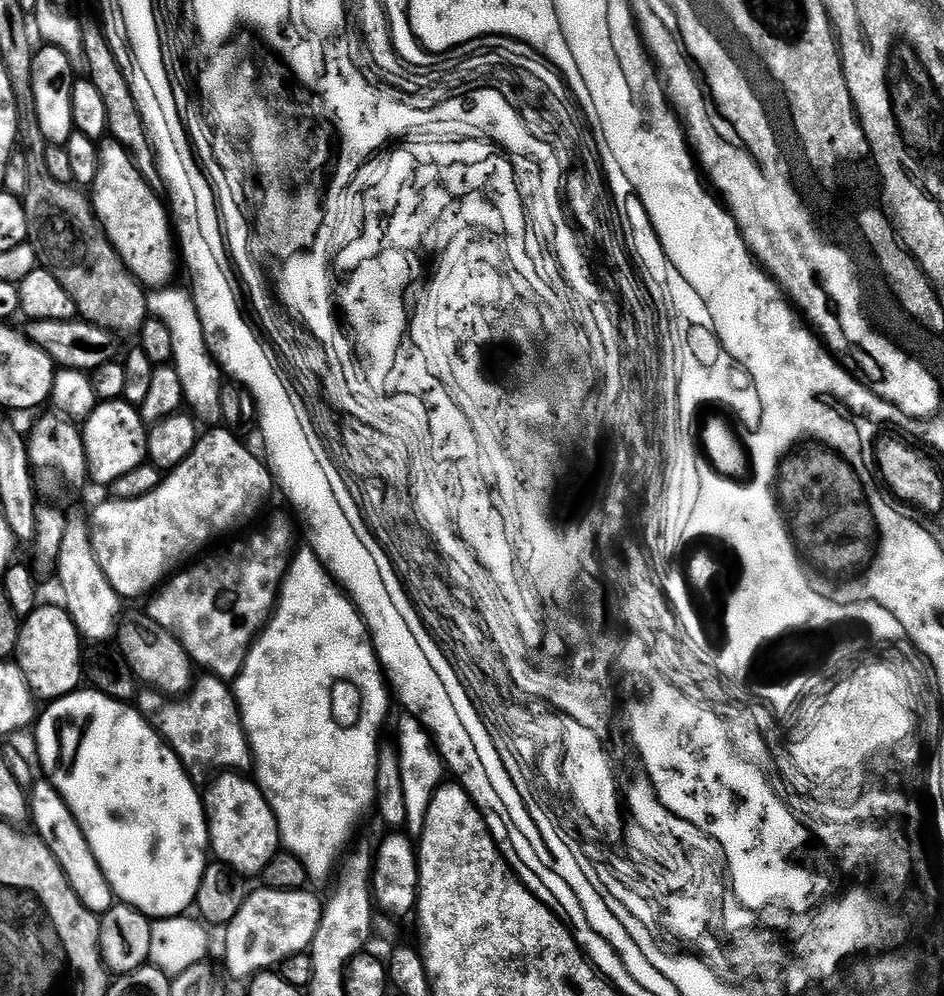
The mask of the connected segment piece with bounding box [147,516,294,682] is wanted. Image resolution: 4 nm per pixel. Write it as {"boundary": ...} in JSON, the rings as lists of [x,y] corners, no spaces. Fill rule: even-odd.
{"boundary":[[[276,516],[269,522],[265,532],[254,533],[245,544],[240,544],[237,548],[222,553],[221,556],[212,556],[209,560],[201,559],[196,562],[201,564],[193,563],[177,571],[147,601],[149,602],[147,619],[157,624],[159,628],[165,628],[170,635],[179,640],[180,645],[188,651],[188,657],[192,659],[193,665],[200,667],[201,664],[205,673],[214,675],[219,680],[235,681],[244,669],[249,648],[272,619],[280,586],[284,583],[284,575],[288,572],[293,555],[292,524],[284,516]]]}

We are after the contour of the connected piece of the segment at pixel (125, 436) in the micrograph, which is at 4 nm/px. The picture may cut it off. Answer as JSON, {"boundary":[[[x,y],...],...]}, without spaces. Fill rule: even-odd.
{"boundary":[[[123,398],[97,403],[96,409],[83,421],[82,431],[91,483],[115,485],[122,474],[148,460],[149,429],[144,423],[143,415]]]}

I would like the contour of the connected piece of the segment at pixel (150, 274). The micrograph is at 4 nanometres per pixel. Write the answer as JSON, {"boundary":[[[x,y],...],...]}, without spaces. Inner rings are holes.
{"boundary":[[[117,142],[108,143],[99,149],[100,173],[96,176],[96,183],[90,192],[92,207],[96,209],[96,216],[120,257],[123,258],[124,265],[132,271],[133,276],[144,285],[145,289],[167,288],[173,283],[172,275],[176,272],[176,252],[172,249],[174,228],[170,223],[169,209],[164,200],[162,202],[156,197],[157,189],[148,184],[136,161],[133,160],[131,152]]]}

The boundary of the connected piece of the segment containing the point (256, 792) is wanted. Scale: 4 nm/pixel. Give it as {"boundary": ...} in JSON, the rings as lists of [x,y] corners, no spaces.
{"boundary":[[[236,770],[221,773],[211,781],[210,787],[207,789],[209,792],[205,791],[202,799],[208,818],[210,848],[215,859],[231,868],[232,871],[240,873],[241,876],[251,878],[251,876],[259,877],[267,870],[268,864],[276,857],[282,841],[276,816],[272,812],[272,807],[268,804],[263,792],[260,791],[259,783],[252,778],[247,780],[244,776],[247,775]]]}

